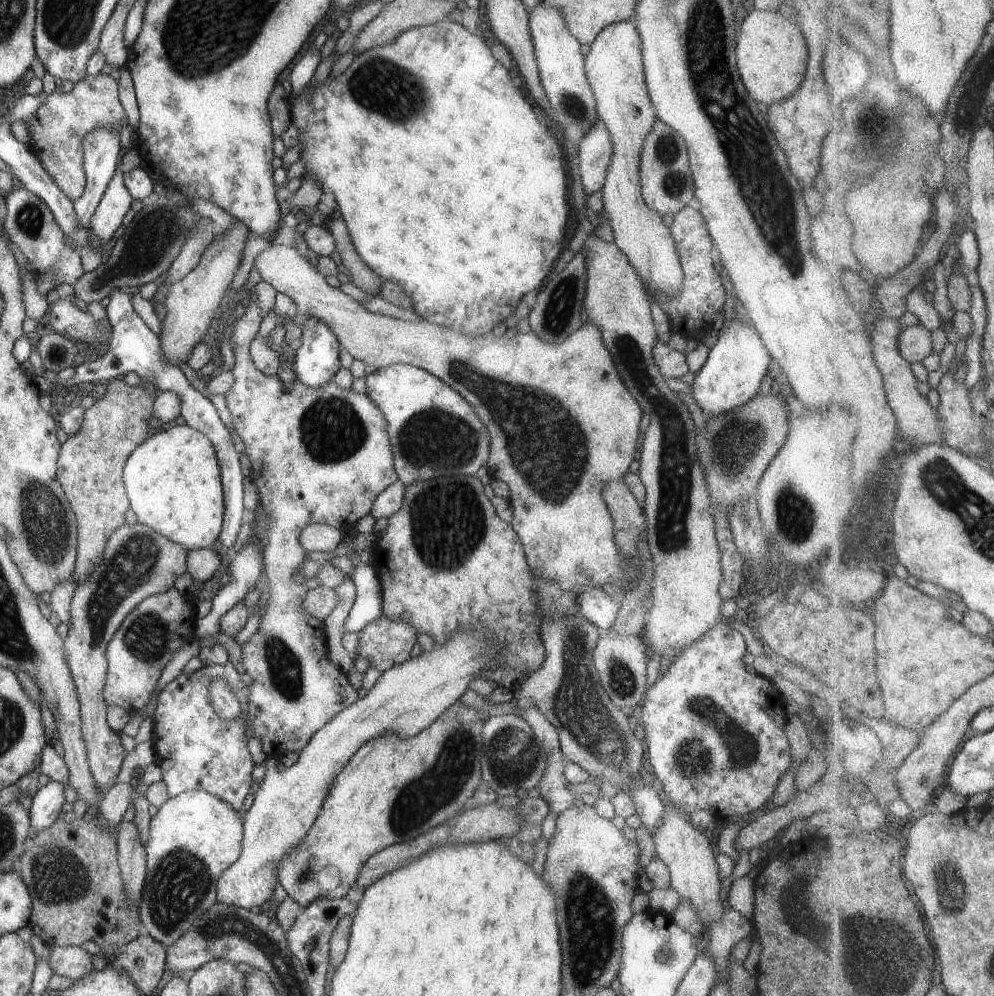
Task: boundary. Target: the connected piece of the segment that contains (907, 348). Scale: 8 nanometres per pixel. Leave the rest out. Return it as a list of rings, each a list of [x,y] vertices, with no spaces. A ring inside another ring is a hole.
[[[920,323],[902,330],[899,340],[900,352],[910,364],[923,363],[933,353],[933,336]]]

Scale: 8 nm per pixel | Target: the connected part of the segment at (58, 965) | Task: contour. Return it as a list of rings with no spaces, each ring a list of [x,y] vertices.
[[[76,945],[51,946],[47,963],[52,975],[71,980],[85,976],[93,968],[90,954]]]

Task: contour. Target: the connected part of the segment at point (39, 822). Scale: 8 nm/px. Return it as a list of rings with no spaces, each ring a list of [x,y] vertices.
[[[49,779],[45,786],[40,787],[32,796],[29,812],[29,832],[27,832],[27,843],[49,828],[55,820],[61,816],[61,806],[64,803],[64,785],[57,780]]]

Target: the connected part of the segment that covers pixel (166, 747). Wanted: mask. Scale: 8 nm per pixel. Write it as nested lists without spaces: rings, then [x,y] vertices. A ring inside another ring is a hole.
[[[225,662],[215,666],[201,666],[191,674],[179,674],[173,678],[158,694],[157,707],[153,710],[152,744],[155,749],[155,764],[161,769],[169,797],[185,791],[204,791],[225,800],[233,810],[240,812],[245,796],[254,790],[251,772],[254,764],[247,750],[247,736],[243,720],[225,720],[219,718],[209,702],[209,684],[213,680],[225,680],[229,688],[236,687],[231,680],[241,680],[234,664]]]

